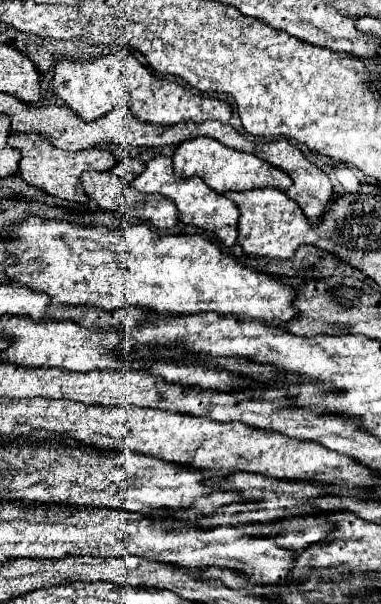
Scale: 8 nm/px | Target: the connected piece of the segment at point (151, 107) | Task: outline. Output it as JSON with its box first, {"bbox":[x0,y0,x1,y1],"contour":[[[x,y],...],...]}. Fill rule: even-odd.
{"bbox":[53,48,231,124],"contour":[[[119,48],[113,54],[95,56],[95,58],[75,58],[75,60],[57,60],[53,64],[53,90],[63,102],[73,108],[83,120],[91,122],[113,108],[125,104],[131,106],[135,116],[151,124],[179,124],[179,122],[205,122],[219,120],[229,122],[231,106],[225,100],[203,98],[191,94],[177,82],[159,78],[151,74],[129,48]]]}

